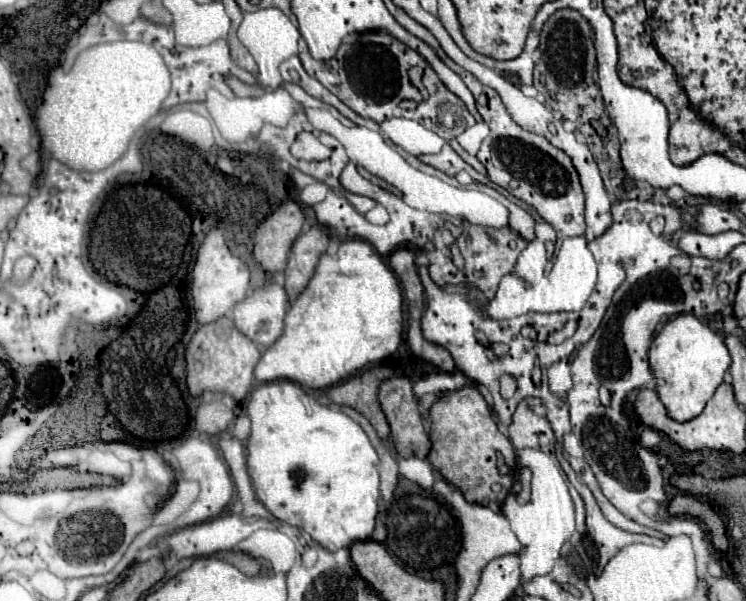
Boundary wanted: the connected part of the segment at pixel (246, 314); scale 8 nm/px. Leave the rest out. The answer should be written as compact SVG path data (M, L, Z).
M266 284L240 300L232 310L236 328L260 346L274 344L284 330L288 294L282 284Z

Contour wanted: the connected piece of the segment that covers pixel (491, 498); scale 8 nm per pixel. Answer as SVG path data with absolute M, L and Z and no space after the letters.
M464 386L454 392L444 392L430 408L430 464L454 484L468 502L482 506L500 506L510 492L510 470L516 468L514 446L498 430L484 396L474 386Z

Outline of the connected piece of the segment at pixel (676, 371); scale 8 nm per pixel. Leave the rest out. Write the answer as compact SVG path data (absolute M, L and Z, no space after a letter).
M678 314L670 318L652 340L648 356L654 376L664 380L664 386L658 386L656 392L660 394L664 406L668 406L668 414L672 414L678 422L686 422L704 410L708 398L712 398L730 368L730 354L724 344L724 334L714 332L694 314Z

